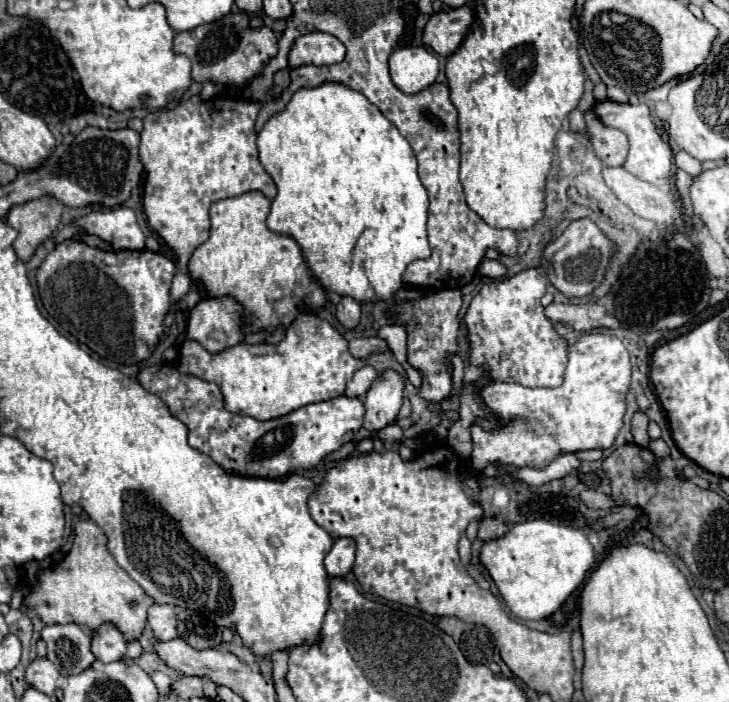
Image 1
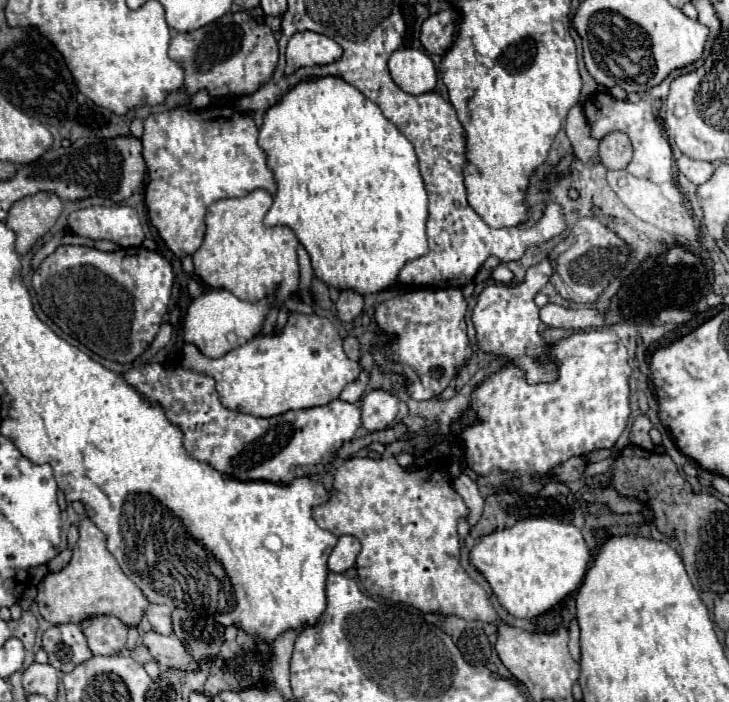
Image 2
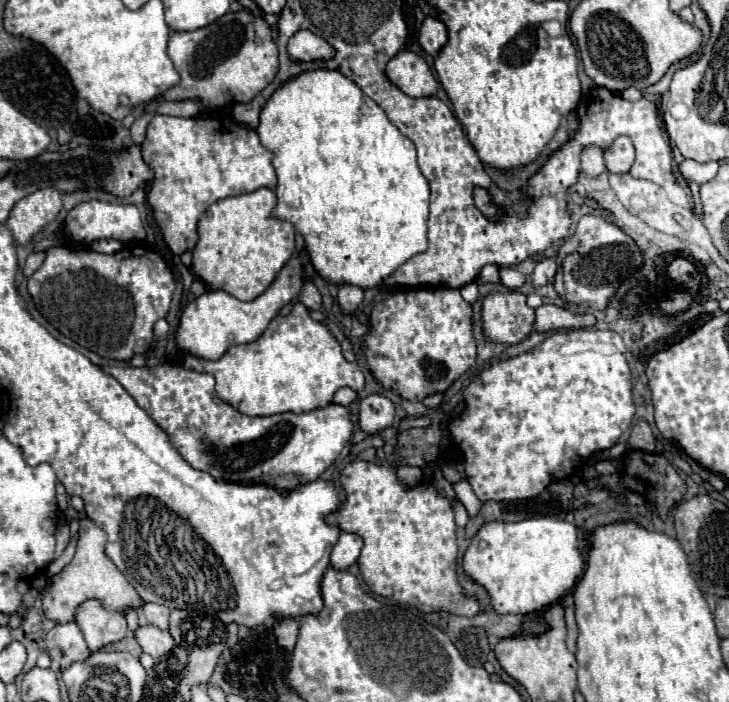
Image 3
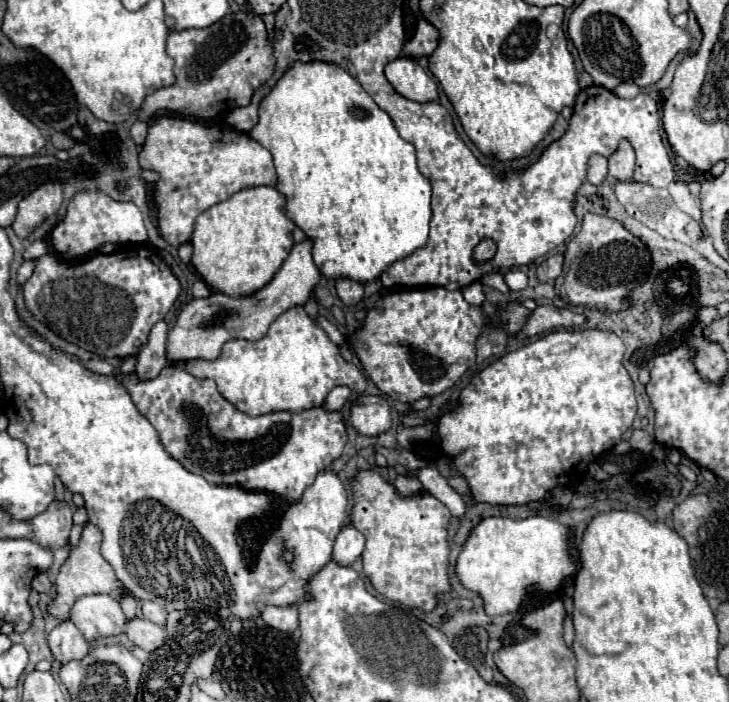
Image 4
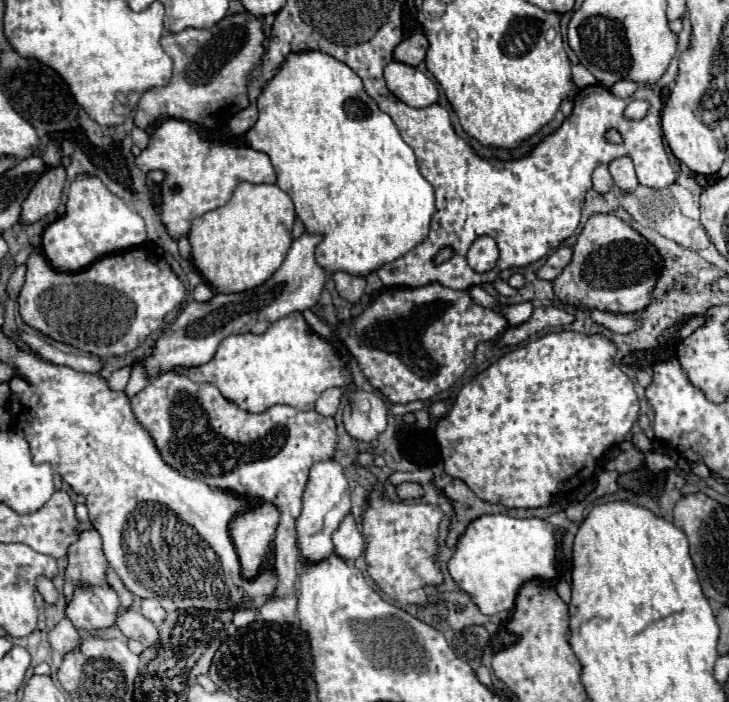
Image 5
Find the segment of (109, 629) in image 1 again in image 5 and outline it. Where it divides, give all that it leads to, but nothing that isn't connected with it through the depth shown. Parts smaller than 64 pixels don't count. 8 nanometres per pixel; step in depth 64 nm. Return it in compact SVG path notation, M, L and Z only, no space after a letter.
M88 586L74 592L66 608L66 616L78 630L100 630L116 626L116 612L120 610L118 596L112 588Z

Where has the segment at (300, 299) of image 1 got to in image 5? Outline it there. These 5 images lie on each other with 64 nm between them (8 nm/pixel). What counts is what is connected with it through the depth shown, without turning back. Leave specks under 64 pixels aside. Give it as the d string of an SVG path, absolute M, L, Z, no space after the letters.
M240 182L234 190L232 198L204 216L192 220L192 228L188 234L191 245L192 261L204 280L222 294L236 294L244 290L252 290L264 284L276 268L282 264L290 244L292 244L292 224L294 224L294 204L290 196L280 190L276 184L248 184Z

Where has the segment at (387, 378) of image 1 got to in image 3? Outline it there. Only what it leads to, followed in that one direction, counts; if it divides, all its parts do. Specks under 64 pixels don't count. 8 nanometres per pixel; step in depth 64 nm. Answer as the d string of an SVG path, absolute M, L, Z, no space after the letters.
M370 394L360 400L358 424L368 434L378 434L384 428L392 426L394 420L394 402L382 394Z

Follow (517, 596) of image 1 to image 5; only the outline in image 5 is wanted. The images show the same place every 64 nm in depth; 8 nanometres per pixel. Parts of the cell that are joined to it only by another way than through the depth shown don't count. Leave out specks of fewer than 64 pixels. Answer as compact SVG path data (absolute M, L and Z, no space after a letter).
M492 514L476 518L460 536L456 552L448 562L454 582L468 592L482 614L498 614L514 608L518 590L528 580L556 580L556 528L542 518L512 518Z

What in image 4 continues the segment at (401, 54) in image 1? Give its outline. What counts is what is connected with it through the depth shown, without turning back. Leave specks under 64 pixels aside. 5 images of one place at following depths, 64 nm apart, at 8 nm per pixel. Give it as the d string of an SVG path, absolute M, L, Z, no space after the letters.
M400 56L386 66L386 78L402 96L416 102L430 102L438 98L436 82L426 74L426 70L408 56Z

